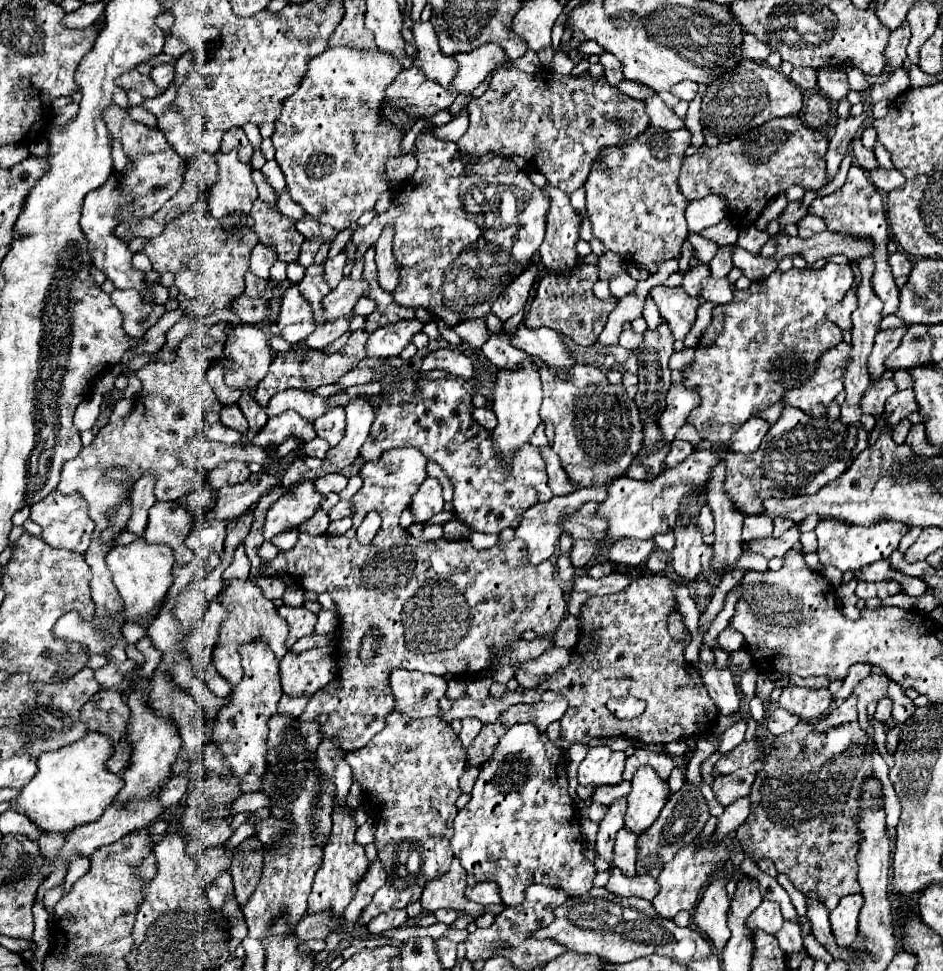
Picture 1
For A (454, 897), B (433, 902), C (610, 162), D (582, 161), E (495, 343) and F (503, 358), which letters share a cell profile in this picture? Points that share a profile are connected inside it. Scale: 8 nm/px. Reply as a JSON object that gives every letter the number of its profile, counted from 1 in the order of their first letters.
{"A":1,"B":1,"C":2,"D":3,"E":4,"F":4}

